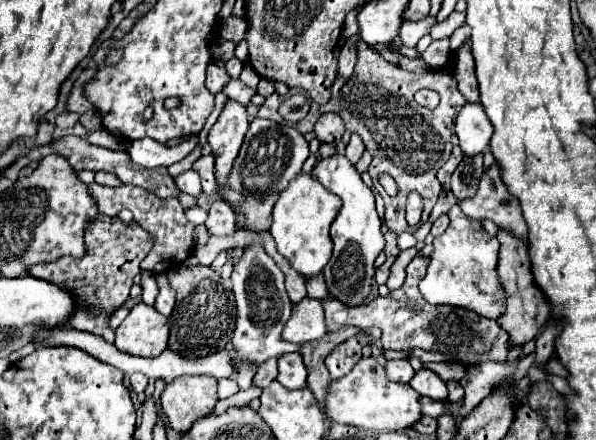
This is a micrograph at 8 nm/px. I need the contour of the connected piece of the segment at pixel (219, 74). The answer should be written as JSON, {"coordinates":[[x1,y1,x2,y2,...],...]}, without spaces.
{"coordinates":[[220,59,210,61,210,65,206,69,206,87,210,89,210,93,222,91,224,81,228,81,228,79,230,79,230,75,224,69,224,61,220,61]]}

